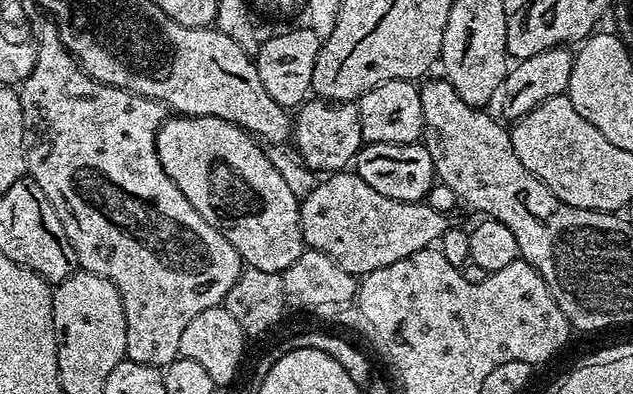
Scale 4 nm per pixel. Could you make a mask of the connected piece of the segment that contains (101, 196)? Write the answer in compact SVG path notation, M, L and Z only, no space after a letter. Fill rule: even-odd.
M45 22L44 25L41 23L37 27L34 70L30 70L30 74L19 85L18 91L22 102L24 153L28 163L27 175L34 182L38 182L38 186L42 186L42 194L46 194L46 198L50 198L50 206L54 206L54 210L62 222L62 230L66 230L66 238L70 238L70 246L74 246L76 264L83 271L105 276L107 280L114 282L114 286L122 298L122 306L126 314L126 338L129 345L134 346L137 357L175 357L180 350L182 330L186 330L186 322L190 322L190 318L198 318L198 314L202 314L202 310L223 305L230 286L234 286L234 282L240 276L242 261L238 250L234 250L234 246L230 246L230 242L226 242L226 238L220 233L219 228L210 226L210 222L206 222L206 218L202 218L202 214L198 214L198 210L194 210L194 206L190 206L190 202L186 202L186 194L182 194L182 190L178 190L178 186L174 186L170 174L166 174L166 170L162 170L162 162L156 153L156 131L160 129L160 125L166 119L165 105L159 100L152 100L149 96L115 88L110 84L103 84L90 74L86 74L62 42L60 29L51 22Z

